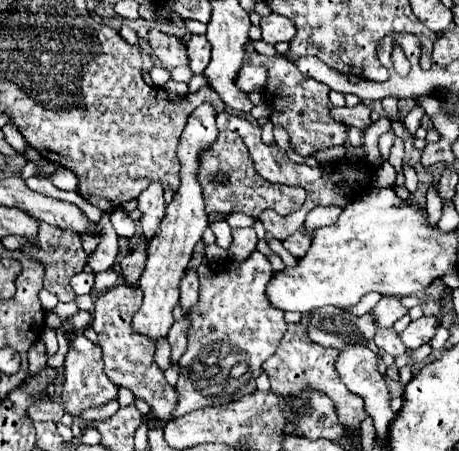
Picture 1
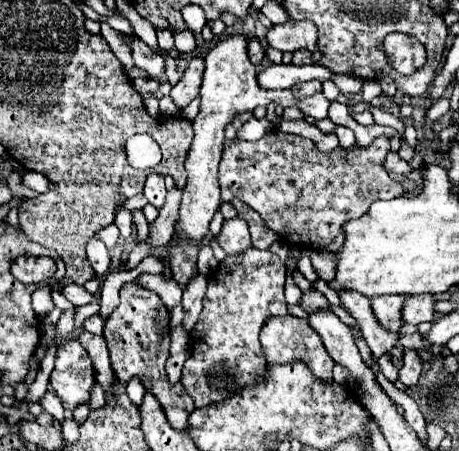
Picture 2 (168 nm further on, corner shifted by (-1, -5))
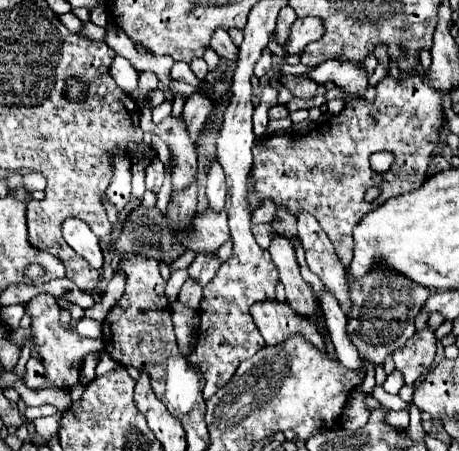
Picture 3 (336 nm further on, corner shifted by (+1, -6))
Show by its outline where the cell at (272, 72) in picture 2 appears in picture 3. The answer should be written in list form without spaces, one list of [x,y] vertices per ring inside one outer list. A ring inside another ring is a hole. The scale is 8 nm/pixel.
[[[329,60],[329,62],[315,66],[307,76],[313,78],[315,82],[319,82],[319,84],[335,82],[339,88],[349,90],[353,96],[361,96],[361,92],[369,84],[369,76],[367,76],[365,66],[363,64],[353,66],[353,62]]]

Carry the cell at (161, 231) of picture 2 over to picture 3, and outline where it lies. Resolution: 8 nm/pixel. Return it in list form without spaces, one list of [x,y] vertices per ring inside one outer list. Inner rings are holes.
[[[167,116],[161,124],[157,124],[155,134],[165,140],[173,152],[173,190],[187,188],[197,174],[197,152],[195,144],[189,140],[183,118]]]

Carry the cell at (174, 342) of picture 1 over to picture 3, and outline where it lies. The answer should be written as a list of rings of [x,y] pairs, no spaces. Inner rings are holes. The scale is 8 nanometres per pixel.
[[[213,252],[213,254],[197,254],[195,262],[187,270],[193,280],[205,286],[209,280],[213,280],[213,274],[219,266],[221,266],[221,258],[217,256],[217,252]]]

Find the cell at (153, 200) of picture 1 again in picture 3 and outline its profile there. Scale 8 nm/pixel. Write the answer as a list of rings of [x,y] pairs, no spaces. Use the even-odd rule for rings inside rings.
[[[155,158],[149,168],[147,168],[147,190],[153,190],[153,192],[159,192],[161,184],[163,184],[163,176],[165,176],[165,166],[159,158]]]

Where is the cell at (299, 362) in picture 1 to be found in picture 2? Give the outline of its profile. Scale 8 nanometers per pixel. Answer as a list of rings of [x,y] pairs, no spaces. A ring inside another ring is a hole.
[[[293,315],[271,317],[267,325],[261,329],[261,345],[267,357],[267,365],[285,365],[291,361],[303,361],[315,373],[315,377],[319,377],[321,381],[333,381],[331,371],[335,367],[335,361],[331,361],[331,355],[327,353],[323,341],[319,341],[319,335],[307,325],[307,321]]]

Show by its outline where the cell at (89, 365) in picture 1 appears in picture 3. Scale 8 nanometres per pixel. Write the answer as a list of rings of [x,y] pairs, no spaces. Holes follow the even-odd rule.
[[[39,294],[39,296],[31,298],[25,304],[25,312],[31,316],[33,344],[35,344],[35,352],[39,354],[39,358],[47,370],[47,380],[59,388],[71,388],[71,386],[79,384],[81,358],[89,352],[101,352],[103,340],[101,338],[83,338],[75,330],[63,328],[59,322],[57,300],[51,294]]]

